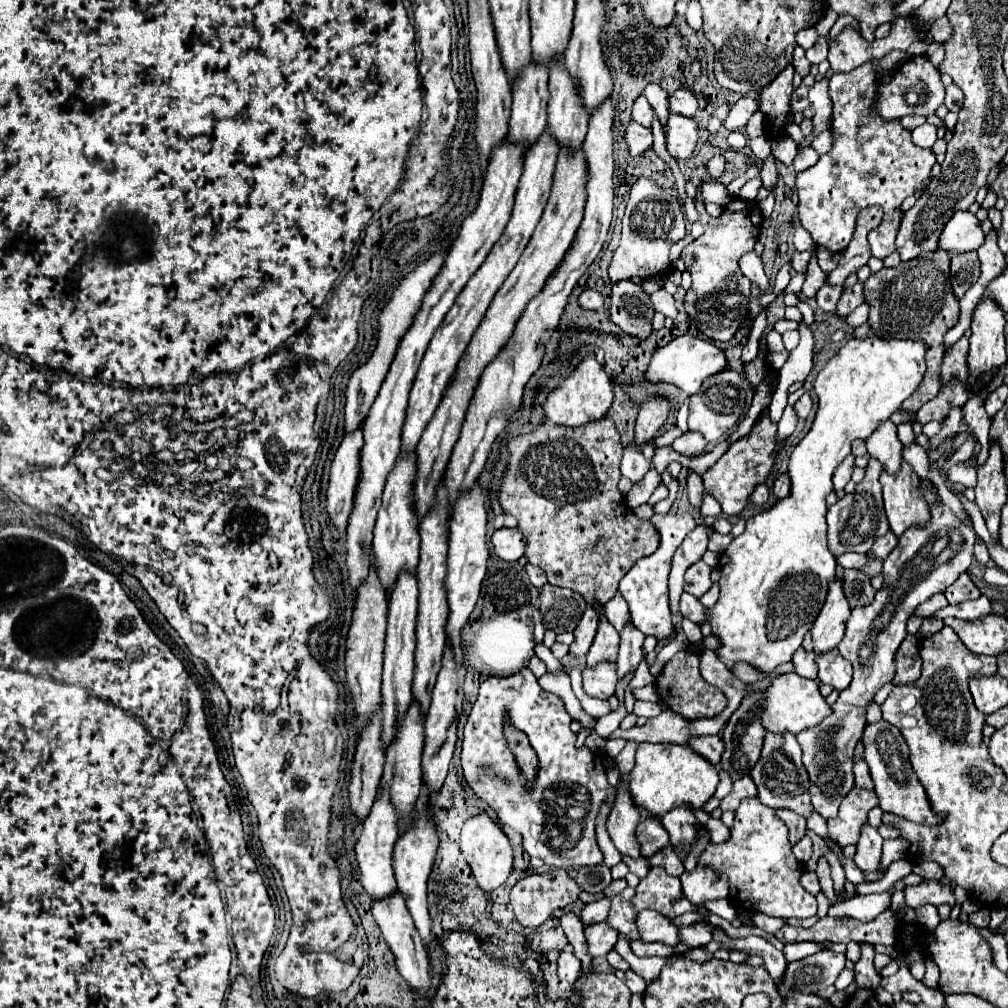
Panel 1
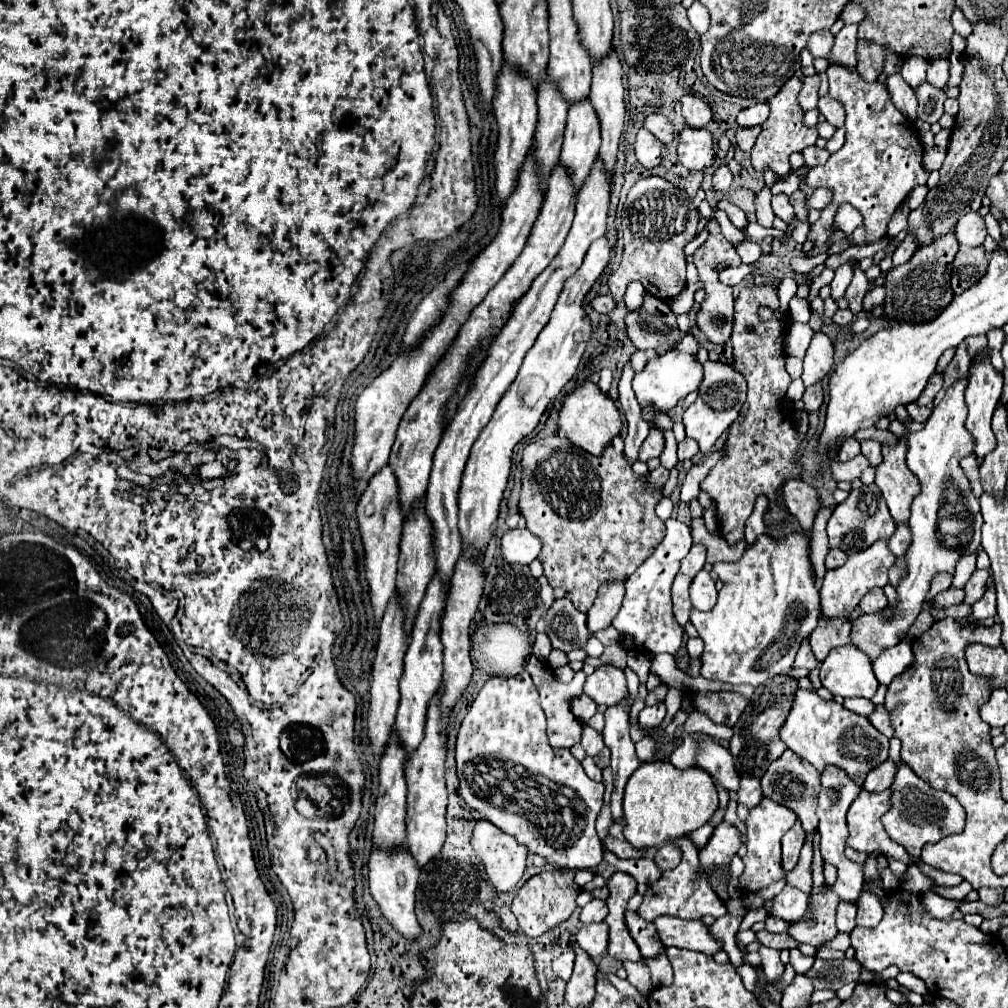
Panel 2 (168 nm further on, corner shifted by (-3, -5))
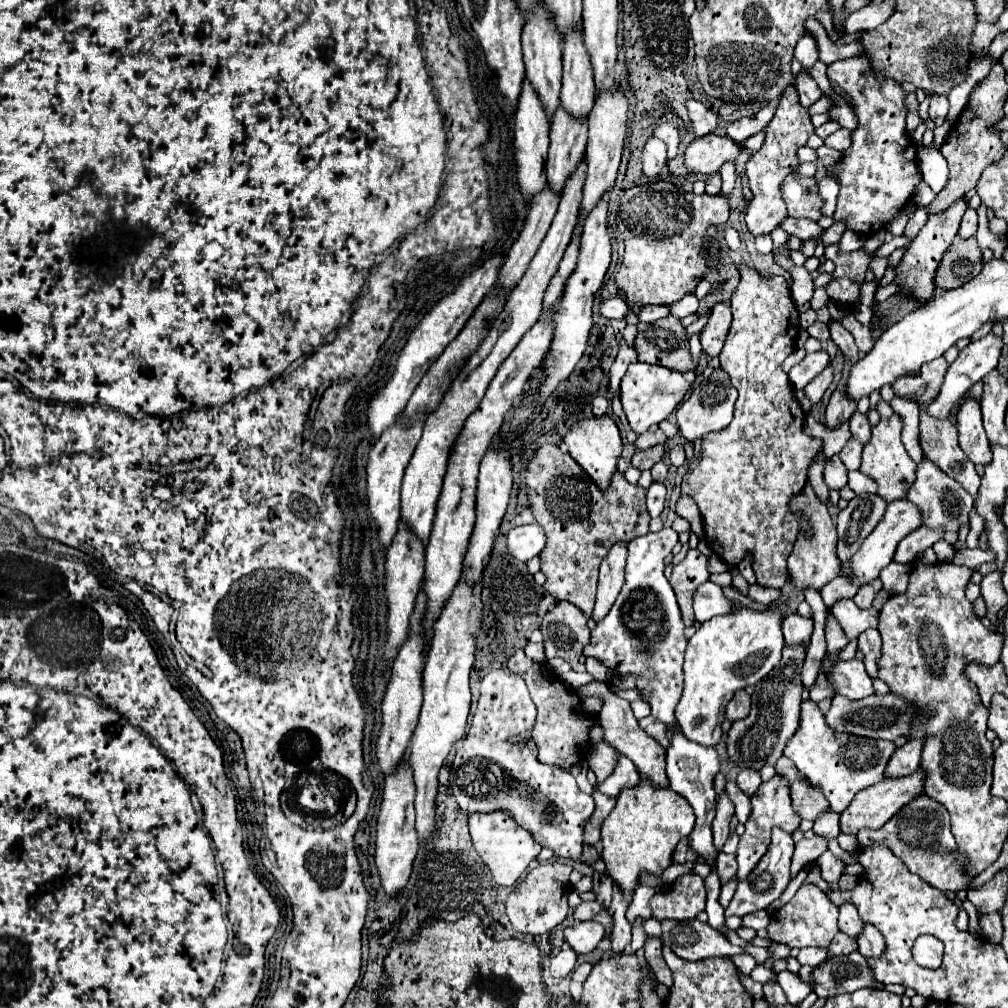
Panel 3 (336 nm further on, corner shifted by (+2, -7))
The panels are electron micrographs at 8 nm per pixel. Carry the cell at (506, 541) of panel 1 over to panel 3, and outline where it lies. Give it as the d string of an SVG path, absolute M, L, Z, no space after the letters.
M540 524L516 526L508 532L508 552L520 560L528 562L530 558L538 556L546 546L546 534Z

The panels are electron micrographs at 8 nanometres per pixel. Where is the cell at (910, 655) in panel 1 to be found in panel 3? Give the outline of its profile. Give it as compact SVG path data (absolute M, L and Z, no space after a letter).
M868 628L858 636L858 650L864 652L864 664L866 664L866 672L870 674L870 678L876 678L878 674L878 658L880 658L880 632L876 628Z

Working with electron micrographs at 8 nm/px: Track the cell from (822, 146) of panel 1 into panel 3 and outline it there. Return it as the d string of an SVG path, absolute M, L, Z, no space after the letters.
M840 128L840 130L836 130L834 134L830 134L826 140L824 140L824 144L826 146L830 146L830 148L834 148L834 150L846 150L850 144L852 144L852 140L850 140L850 130L846 130L846 128Z

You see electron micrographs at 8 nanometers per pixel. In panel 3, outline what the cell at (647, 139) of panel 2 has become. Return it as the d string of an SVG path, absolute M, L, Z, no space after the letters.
M650 138L646 142L646 148L642 152L642 168L648 178L660 176L662 168L666 166L668 156L666 156L666 144L658 138Z

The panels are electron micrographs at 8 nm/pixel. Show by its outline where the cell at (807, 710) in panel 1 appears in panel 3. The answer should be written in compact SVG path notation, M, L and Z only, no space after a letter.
M808 700L802 702L800 730L786 744L784 756L790 758L794 766L808 778L808 782L826 796L830 808L842 814L860 790L884 780L884 770L894 750L896 744L888 740L870 740L852 734L836 734L826 726L824 714L820 712L818 704Z

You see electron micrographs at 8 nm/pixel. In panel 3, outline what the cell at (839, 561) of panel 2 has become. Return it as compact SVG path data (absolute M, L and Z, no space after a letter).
M806 486L798 496L794 496L790 500L790 508L794 512L804 514L810 522L812 522L812 536L804 536L800 534L800 538L796 540L794 552L788 558L788 574L790 574L790 582L794 584L796 590L822 590L824 584L828 584L830 580L834 580L840 574L840 558L836 554L836 542L838 542L838 534L836 534L836 526L828 514L828 508L816 498L812 486Z

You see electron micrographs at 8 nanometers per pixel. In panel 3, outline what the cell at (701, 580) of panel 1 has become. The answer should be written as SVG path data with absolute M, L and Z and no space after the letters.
M714 582L702 584L694 594L694 612L698 622L706 622L714 616L732 614L734 604L722 594L722 588Z

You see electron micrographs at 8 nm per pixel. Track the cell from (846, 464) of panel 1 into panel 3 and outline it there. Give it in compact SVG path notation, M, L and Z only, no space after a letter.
M852 436L852 438L846 442L846 446L842 448L842 452L840 452L838 456L842 458L842 462L844 462L844 466L846 466L848 470L858 470L858 466L860 466L860 456L862 456L862 444Z

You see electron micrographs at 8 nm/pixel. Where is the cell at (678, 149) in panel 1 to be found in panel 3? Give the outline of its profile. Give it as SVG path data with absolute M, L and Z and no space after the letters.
M710 134L710 136L696 138L690 144L684 152L684 160L692 172L712 176L720 170L722 164L736 162L740 150L742 150L742 146L736 144L734 140L730 140L728 136Z

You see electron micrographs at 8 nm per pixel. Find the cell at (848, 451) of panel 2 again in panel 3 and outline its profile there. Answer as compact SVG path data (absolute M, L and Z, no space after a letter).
M832 456L826 466L824 466L824 482L828 484L830 490L842 490L846 486L846 468L840 460L840 456Z

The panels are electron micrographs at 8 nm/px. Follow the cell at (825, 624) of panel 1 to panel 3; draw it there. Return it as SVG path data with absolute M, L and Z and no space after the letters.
M896 500L896 504L888 504L886 506L886 514L880 520L880 524L874 528L874 532L864 540L862 548L856 552L856 556L850 560L852 564L852 572L854 576L850 578L850 582L854 582L856 586L864 586L868 582L872 582L874 578L878 578L880 570L892 562L896 544L900 544L900 540L908 534L914 532L920 526L920 510L916 508L916 504L912 504L910 500Z

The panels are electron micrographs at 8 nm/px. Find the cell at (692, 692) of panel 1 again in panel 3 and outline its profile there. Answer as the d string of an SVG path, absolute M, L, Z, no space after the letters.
M740 690L728 702L728 706L726 706L726 718L732 720L732 722L734 720L742 720L742 718L748 716L748 712L750 712L750 696L744 690Z

